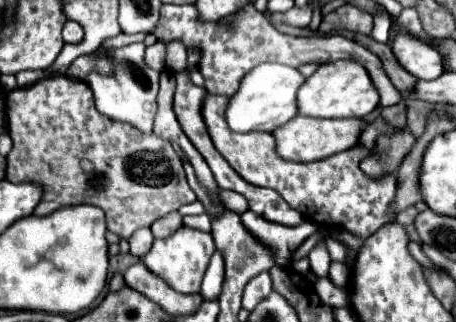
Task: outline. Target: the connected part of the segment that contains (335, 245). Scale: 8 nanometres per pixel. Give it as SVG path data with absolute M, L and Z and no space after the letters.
M329 238L326 242L328 252L332 261L340 261L347 263L348 266L353 268L354 261L350 261L347 256L347 248L342 242L334 238Z

